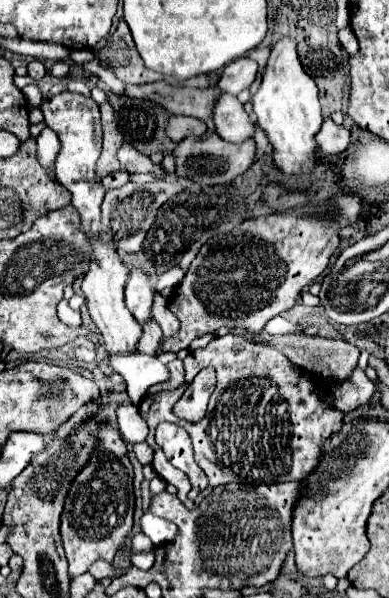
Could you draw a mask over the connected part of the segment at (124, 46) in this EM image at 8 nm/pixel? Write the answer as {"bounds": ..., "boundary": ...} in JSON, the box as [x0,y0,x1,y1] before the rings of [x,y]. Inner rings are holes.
{"bounds":[100,20,162,84],"boundary":[[[124,20],[118,22],[116,32],[100,48],[100,60],[104,66],[112,68],[122,82],[128,84],[148,84],[162,80],[158,72],[144,68],[144,62],[130,36],[130,28]]]}

